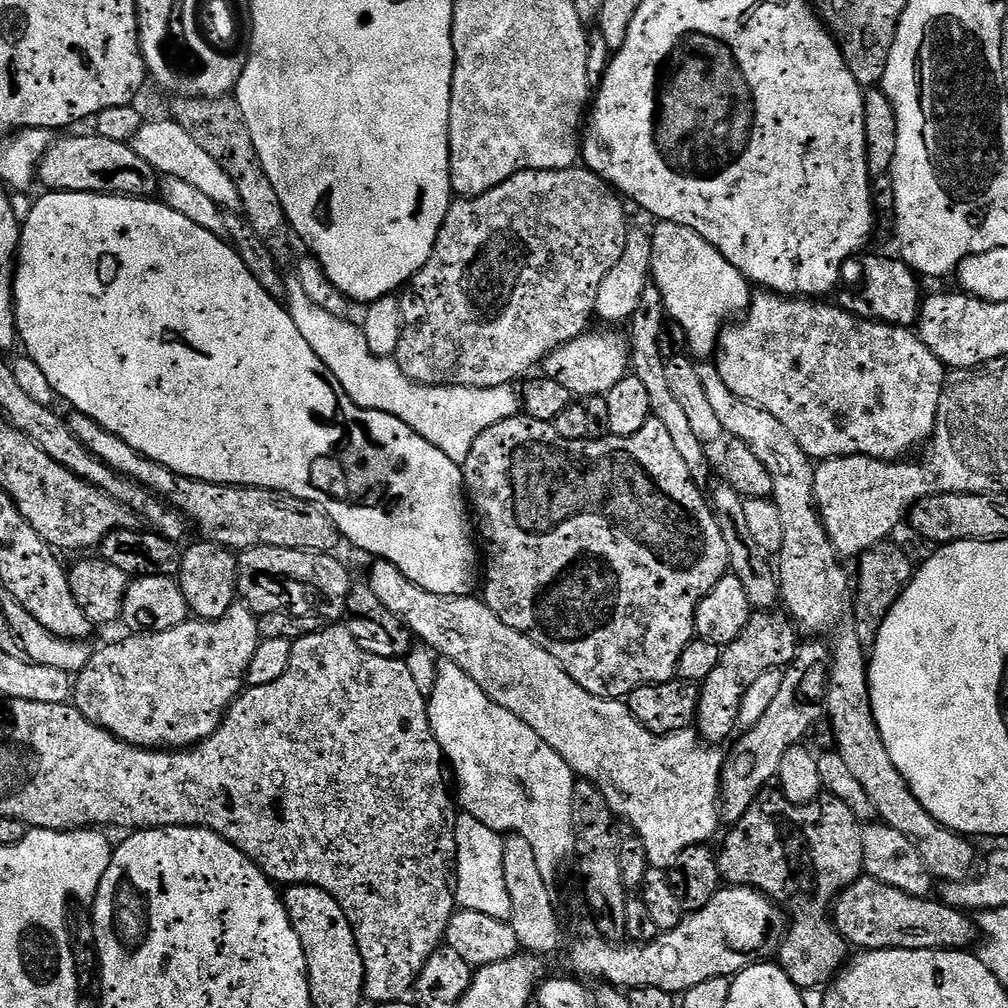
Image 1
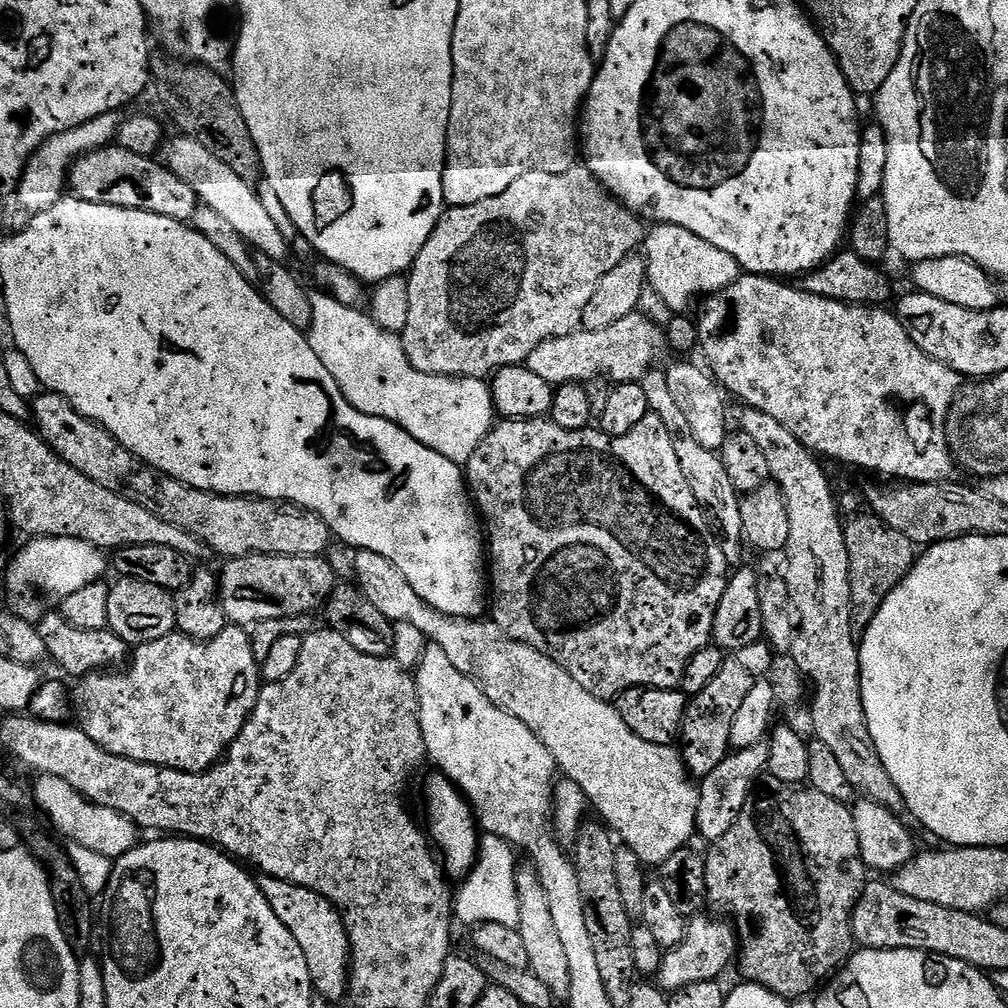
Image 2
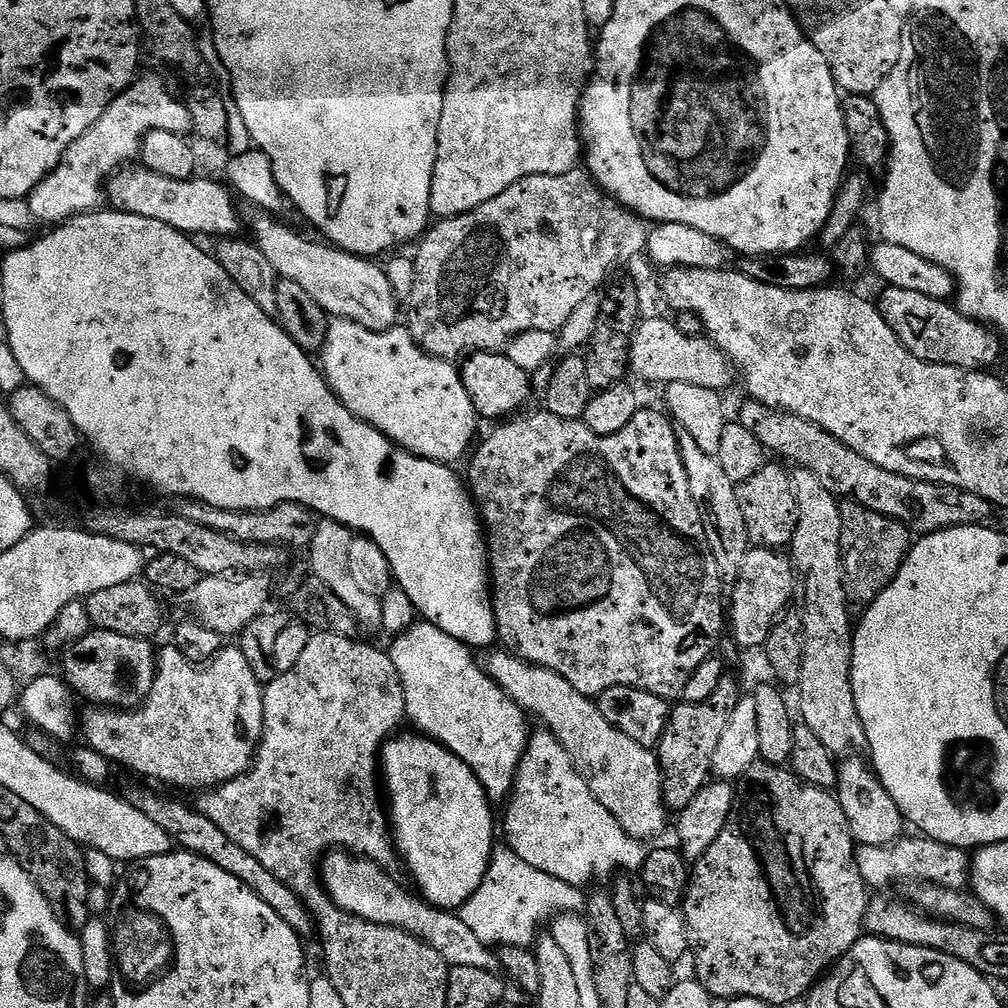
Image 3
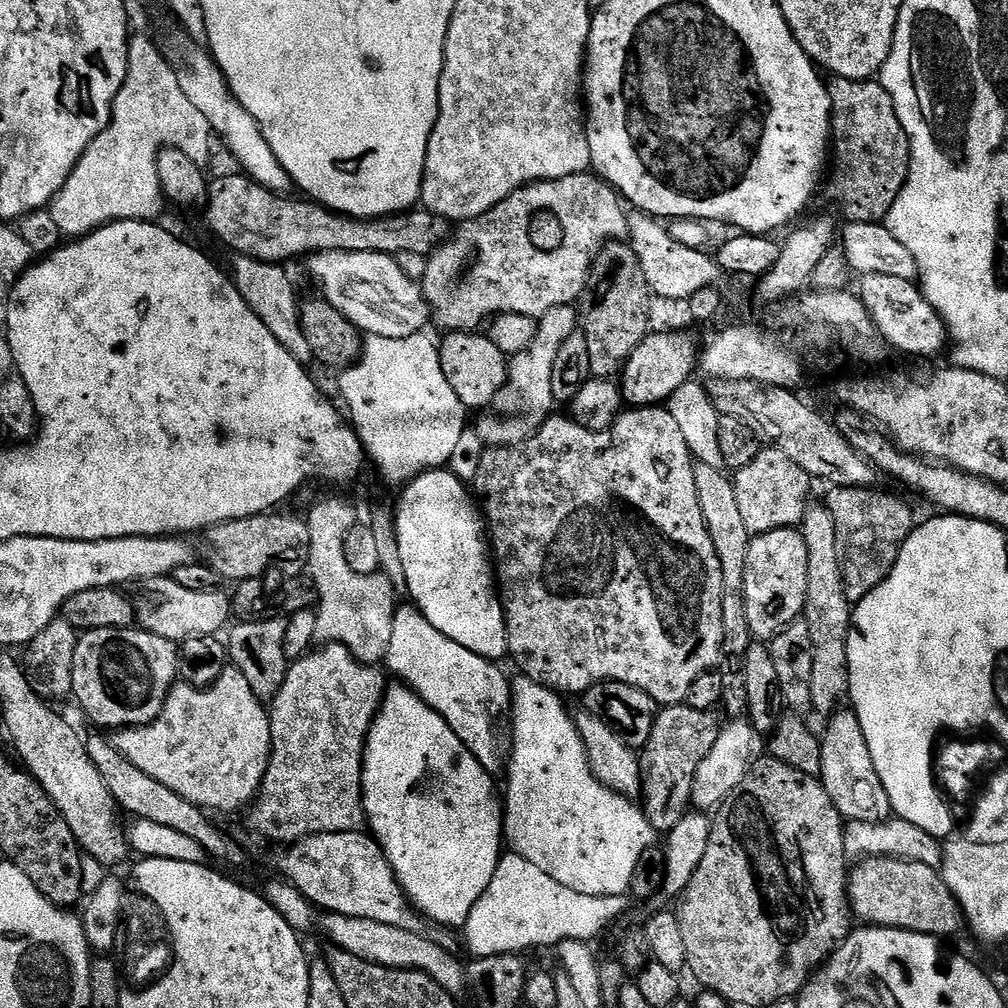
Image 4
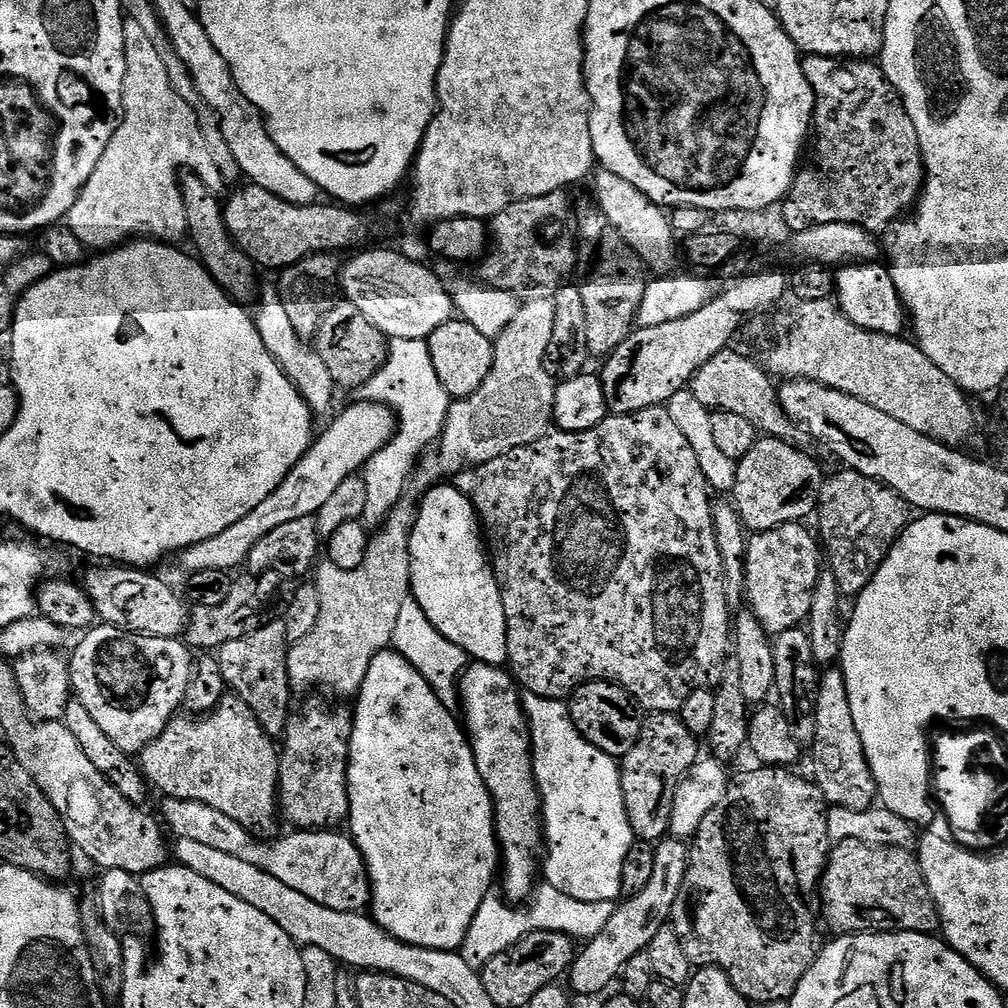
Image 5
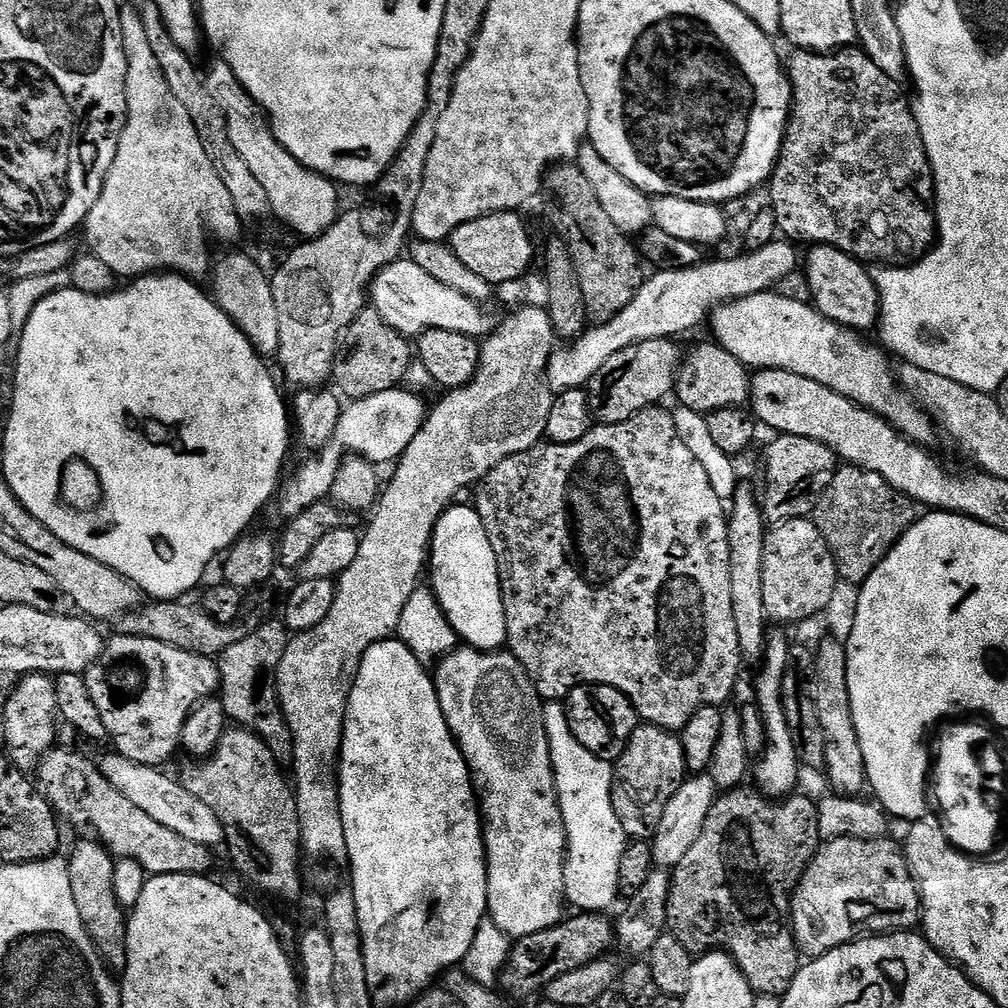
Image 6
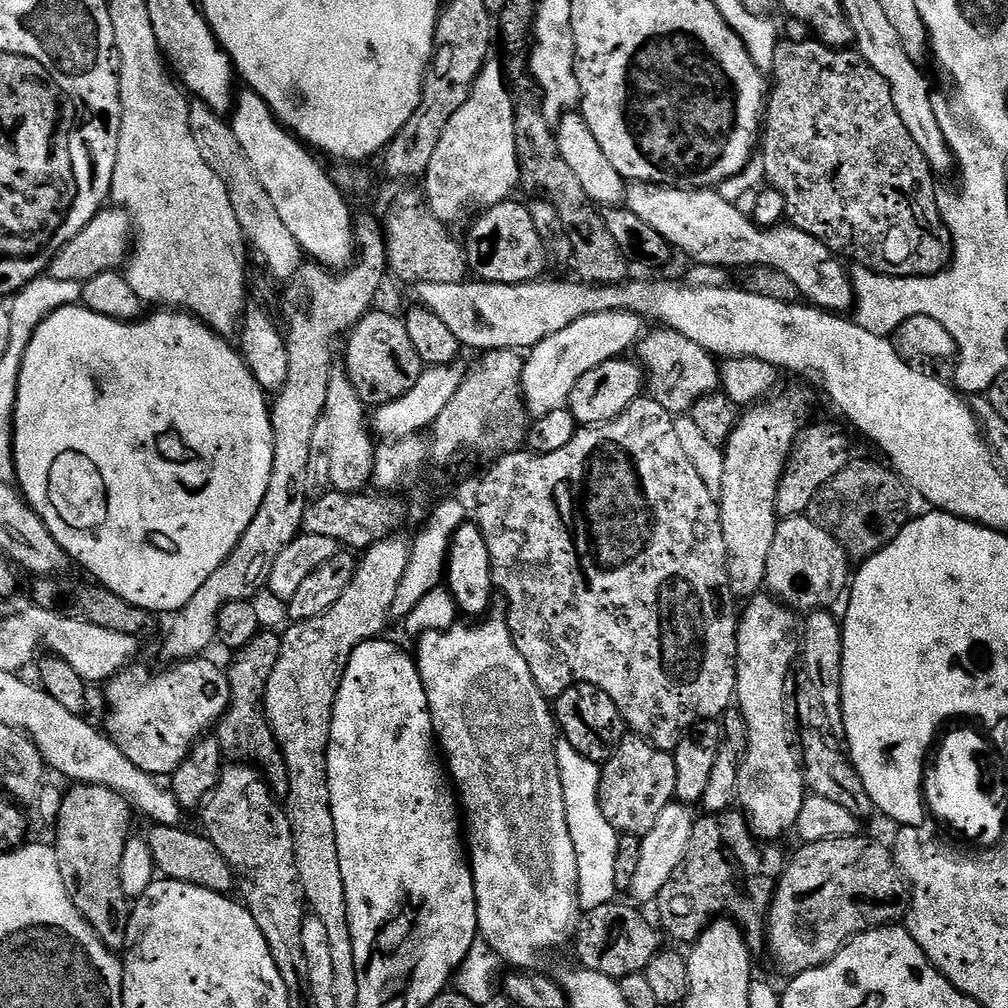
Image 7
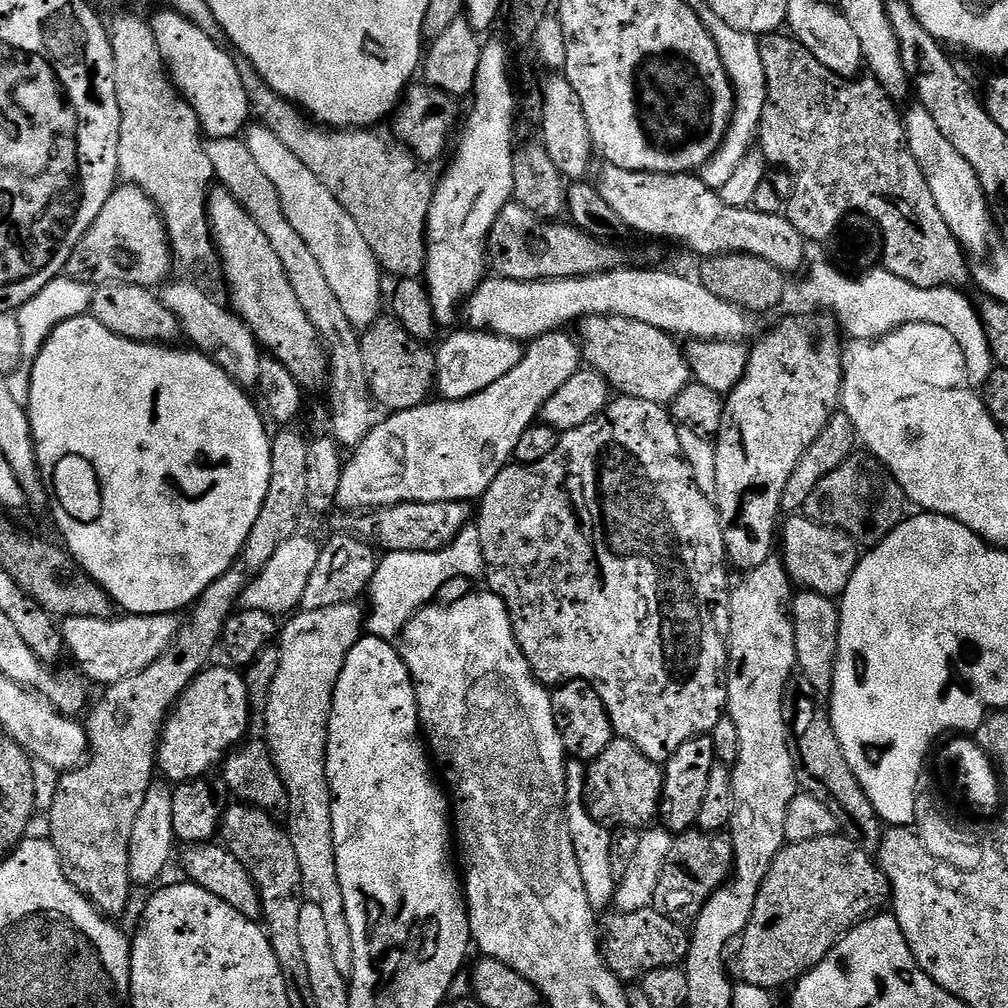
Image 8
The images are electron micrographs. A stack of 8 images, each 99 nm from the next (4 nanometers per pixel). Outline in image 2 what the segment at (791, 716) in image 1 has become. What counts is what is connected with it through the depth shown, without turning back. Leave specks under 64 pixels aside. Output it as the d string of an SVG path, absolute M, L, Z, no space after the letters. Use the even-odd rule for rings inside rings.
M767 743L751 744L748 748L729 751L727 758L718 766L714 766L714 770L710 770L710 774L699 781L700 797L696 815L696 830L699 839L702 838L705 842L717 840L734 827L738 814L742 814L742 806L746 806L754 782L765 775L767 767Z

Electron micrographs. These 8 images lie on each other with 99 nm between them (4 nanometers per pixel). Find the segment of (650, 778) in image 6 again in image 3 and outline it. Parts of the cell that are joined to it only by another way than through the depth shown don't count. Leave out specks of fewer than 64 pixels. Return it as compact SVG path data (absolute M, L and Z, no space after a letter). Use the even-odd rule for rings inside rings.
M726 674L722 682L718 682L718 690L714 690L706 702L680 702L671 709L668 725L658 745L658 759L660 773L664 775L664 803L673 813L686 810L709 783L713 775L714 749L722 739L726 722L730 722L730 714L734 714L734 706L738 706L741 695L739 682L732 674Z

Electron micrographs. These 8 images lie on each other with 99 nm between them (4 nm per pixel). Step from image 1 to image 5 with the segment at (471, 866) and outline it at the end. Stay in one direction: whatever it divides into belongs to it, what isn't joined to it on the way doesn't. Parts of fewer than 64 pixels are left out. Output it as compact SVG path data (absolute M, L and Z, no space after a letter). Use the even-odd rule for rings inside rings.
M547 882L535 889L527 906L520 906L515 912L513 905L503 895L489 894L482 898L482 906L478 906L478 914L474 914L474 922L470 922L470 930L466 930L466 938L458 949L466 963L474 969L482 969L494 954L502 954L502 950L510 950L514 942L526 938L526 934L535 932L557 932L566 934L577 942L591 942L606 927L614 915L617 901L610 902L578 902L578 898L570 898L570 894L562 894L562 890L554 890Z

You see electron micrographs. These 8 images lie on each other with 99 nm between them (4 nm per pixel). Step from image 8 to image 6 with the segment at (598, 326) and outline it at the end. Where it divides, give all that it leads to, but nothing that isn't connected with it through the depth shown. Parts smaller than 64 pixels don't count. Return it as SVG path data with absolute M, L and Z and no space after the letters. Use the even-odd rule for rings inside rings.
M700 344L692 353L683 357L679 372L676 373L675 399L679 407L695 412L717 412L723 408L740 408L749 403L748 389L750 372L738 358L734 358L720 344Z

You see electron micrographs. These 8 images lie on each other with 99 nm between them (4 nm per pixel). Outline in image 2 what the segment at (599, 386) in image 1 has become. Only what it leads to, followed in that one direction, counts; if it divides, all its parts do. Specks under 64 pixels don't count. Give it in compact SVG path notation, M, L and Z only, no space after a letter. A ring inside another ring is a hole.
M637 310L626 318L606 326L606 330L577 330L569 336L559 336L535 347L526 361L527 367L553 386L584 384L590 380L607 378L616 384L638 382L647 372L653 371L656 359L666 352L665 329L647 320Z

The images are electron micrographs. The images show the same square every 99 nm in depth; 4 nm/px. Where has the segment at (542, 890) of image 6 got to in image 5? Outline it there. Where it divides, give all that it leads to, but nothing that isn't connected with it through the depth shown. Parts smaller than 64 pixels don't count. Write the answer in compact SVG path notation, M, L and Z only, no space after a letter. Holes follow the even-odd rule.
M479 662L469 663L458 687L462 708L464 704L462 720L474 750L474 762L478 762L478 774L482 774L486 790L490 790L496 811L496 839L502 857L502 880L504 876L502 892L509 901L524 902L533 895L538 884L544 834L540 788L536 785L532 765L532 736L528 733L528 716L524 713L522 692L511 671Z

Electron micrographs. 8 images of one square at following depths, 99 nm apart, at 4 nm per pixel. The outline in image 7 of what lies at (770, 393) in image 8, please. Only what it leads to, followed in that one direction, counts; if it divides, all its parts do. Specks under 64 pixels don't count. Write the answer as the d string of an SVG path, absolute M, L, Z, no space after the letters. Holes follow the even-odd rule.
M792 392L771 400L749 407L722 449L726 470L722 473L722 490L718 497L720 521L728 551L730 590L740 602L761 595L766 585L766 558L778 523L778 486L808 416L808 396L804 392Z

